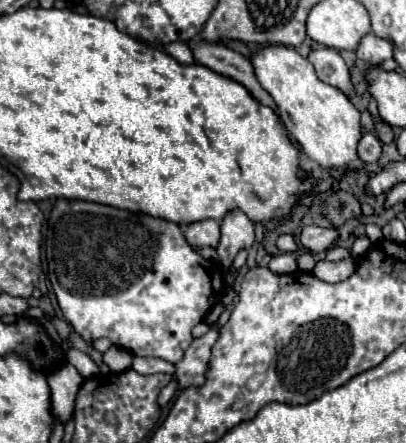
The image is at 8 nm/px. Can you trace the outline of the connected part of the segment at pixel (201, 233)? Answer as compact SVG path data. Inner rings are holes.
M200 220L186 226L186 240L190 246L212 246L220 242L220 226L216 220Z

